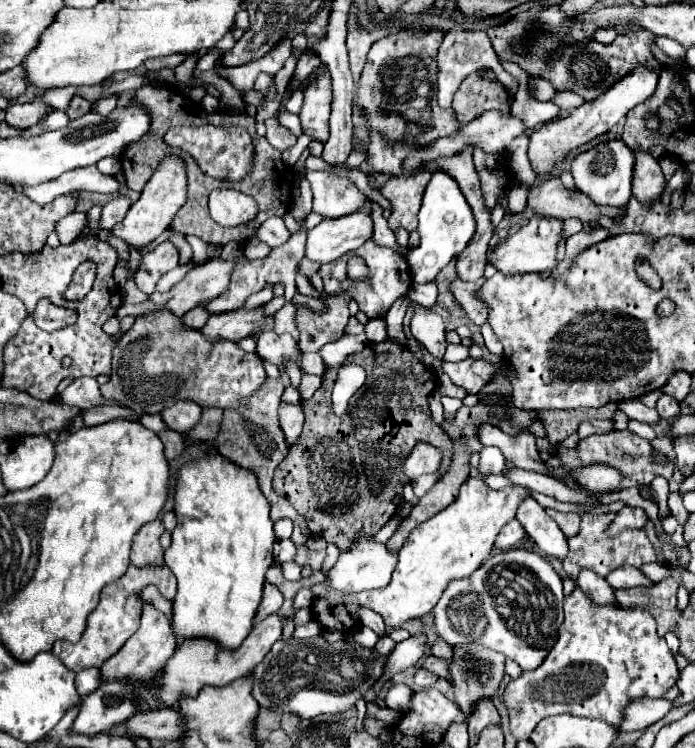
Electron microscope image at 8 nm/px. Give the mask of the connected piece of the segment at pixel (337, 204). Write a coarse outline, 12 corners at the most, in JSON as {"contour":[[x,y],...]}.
{"contour":[[306,172],[312,212],[354,214],[366,196],[334,172]]}

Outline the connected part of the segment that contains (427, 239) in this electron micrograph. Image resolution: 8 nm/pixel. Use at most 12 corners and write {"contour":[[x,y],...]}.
{"contour":[[444,170],[432,172],[408,252],[428,284],[468,246],[476,224]]}

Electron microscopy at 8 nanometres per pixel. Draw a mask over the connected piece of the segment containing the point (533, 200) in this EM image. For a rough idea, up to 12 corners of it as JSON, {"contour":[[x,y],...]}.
{"contour":[[554,176],[530,190],[528,206],[560,220],[596,224],[616,208],[566,190]]}

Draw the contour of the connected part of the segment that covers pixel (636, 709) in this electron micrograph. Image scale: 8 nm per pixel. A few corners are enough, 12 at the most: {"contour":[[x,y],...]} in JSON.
{"contour":[[634,698],[620,732],[642,732],[668,714],[672,702]]}

